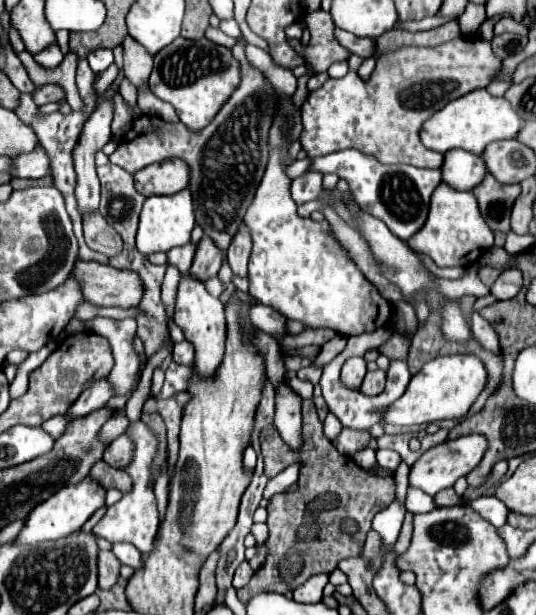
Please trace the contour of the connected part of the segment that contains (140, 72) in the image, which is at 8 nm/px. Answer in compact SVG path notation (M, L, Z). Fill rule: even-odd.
M126 37L122 43L124 49L124 75L138 87L148 79L152 71L152 55L132 37Z

